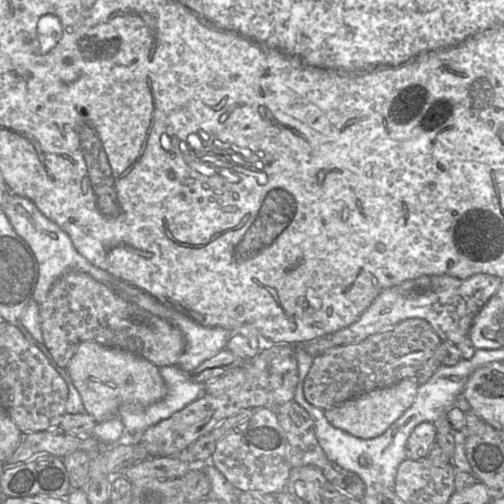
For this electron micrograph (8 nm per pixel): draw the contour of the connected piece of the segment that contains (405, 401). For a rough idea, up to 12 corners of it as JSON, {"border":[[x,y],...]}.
{"border":[[403,379],[325,410],[358,438],[382,435],[415,401]]}

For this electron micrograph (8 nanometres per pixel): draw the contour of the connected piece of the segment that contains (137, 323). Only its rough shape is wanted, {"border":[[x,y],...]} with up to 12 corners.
{"border":[[80,271],[39,304],[61,368],[78,345],[177,366],[179,328]]}

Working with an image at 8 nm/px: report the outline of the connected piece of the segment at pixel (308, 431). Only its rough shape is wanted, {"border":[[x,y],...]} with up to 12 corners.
{"border":[[294,401],[275,408],[292,468],[330,462],[311,415]]}

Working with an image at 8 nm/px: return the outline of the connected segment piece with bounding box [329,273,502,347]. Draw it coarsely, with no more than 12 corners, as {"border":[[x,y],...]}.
{"border":[[424,275],[381,292],[332,333],[356,344],[421,318],[443,342],[468,337],[500,277]]}

